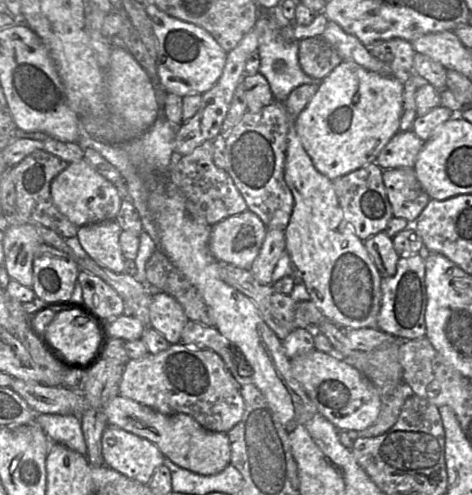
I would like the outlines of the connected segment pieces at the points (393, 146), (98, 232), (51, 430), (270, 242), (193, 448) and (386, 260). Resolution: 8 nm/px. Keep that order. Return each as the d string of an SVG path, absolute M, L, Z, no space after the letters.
M399 131L382 149L375 163L383 170L413 168L424 144L413 131Z
M105 221L78 228L77 238L83 250L98 265L122 274L125 259L119 243L121 232L116 221Z
M37 414L34 422L43 429L52 442L64 444L86 456L87 445L82 432L80 416Z
M267 229L260 252L249 269L254 278L261 284L272 284L272 273L284 252L284 231Z
M118 394L105 408L108 425L117 426L154 443L165 457L181 468L200 475L215 475L231 460L230 440L226 433L213 432L201 426L186 413L162 414L135 400Z
M383 231L365 240L364 245L382 277L396 273L400 255L395 250L391 237Z

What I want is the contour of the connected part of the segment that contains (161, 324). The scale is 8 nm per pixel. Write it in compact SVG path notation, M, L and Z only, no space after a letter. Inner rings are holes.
M160 292L149 306L149 326L159 332L170 345L179 344L188 319L183 307L170 295Z

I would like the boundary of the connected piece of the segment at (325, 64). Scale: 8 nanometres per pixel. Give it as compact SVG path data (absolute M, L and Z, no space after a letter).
M321 37L300 41L298 60L303 72L318 81L322 81L343 62L339 54Z

